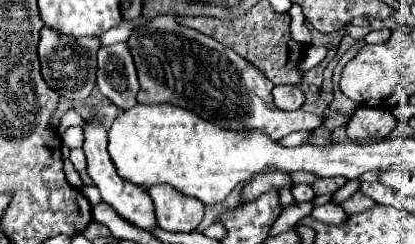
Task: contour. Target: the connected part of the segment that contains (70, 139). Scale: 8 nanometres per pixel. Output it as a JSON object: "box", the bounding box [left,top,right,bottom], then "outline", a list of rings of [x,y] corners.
{"box":[63,127,83,149],"outline":[[[69,127],[69,129],[63,133],[63,143],[65,143],[69,149],[81,147],[81,145],[83,145],[83,129],[81,129],[81,127]]]}

